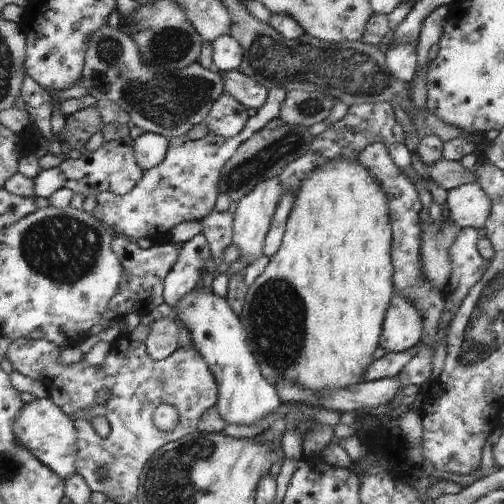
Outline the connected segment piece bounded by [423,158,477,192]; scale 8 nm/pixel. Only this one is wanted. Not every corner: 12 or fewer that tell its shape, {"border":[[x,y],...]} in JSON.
{"border":[[441,158],[429,167],[430,178],[447,192],[477,182],[461,162]]}

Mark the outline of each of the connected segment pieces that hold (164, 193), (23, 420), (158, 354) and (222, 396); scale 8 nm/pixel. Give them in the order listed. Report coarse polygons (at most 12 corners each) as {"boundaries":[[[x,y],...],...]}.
{"boundaries":[[[270,89],[236,138],[170,140],[132,192],[98,195],[116,234],[161,241],[207,217],[224,164],[279,118]],[[51,396],[23,408],[23,447],[64,477],[78,471],[78,426]],[[156,320],[147,340],[152,358],[170,358],[181,347],[181,324]],[[213,290],[177,304],[216,376],[219,415],[259,423],[282,405],[243,323]]]}

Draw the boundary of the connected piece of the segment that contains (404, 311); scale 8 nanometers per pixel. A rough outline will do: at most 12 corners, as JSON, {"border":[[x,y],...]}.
{"border":[[396,288],[378,347],[407,351],[423,338],[421,312]]}

